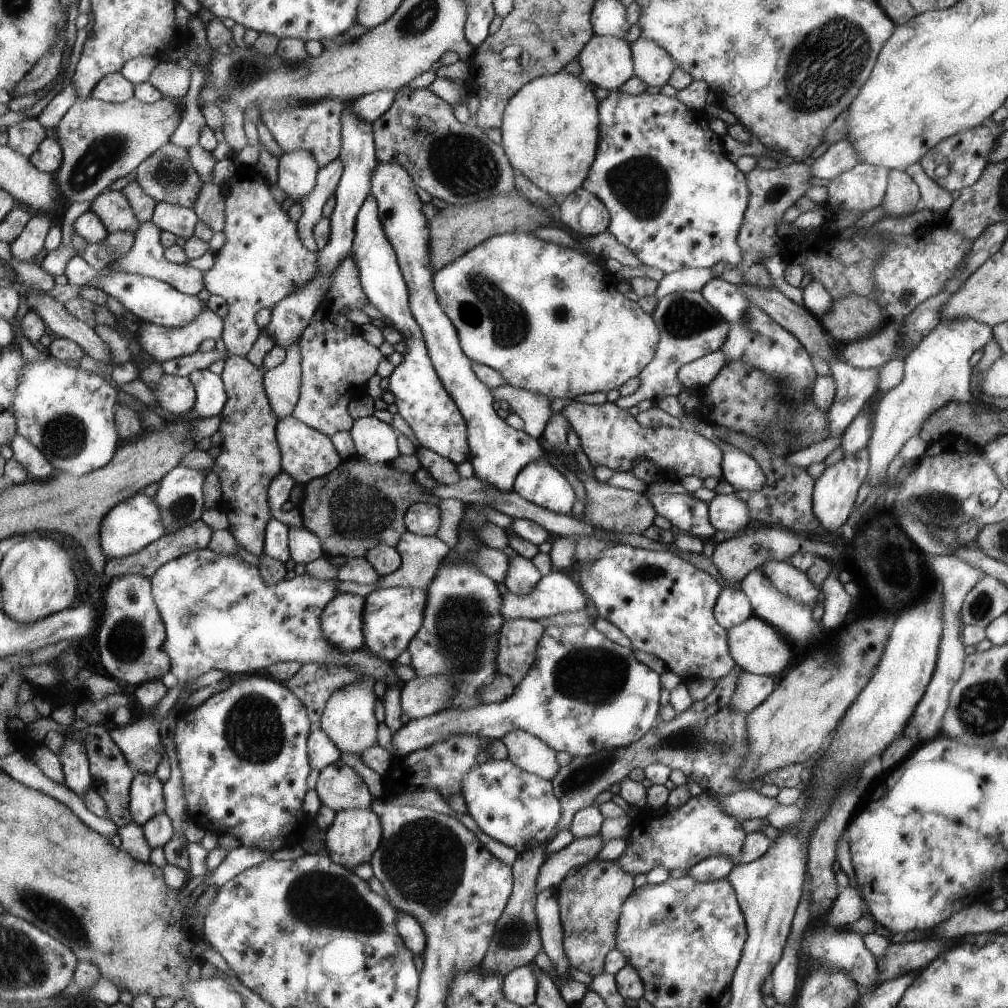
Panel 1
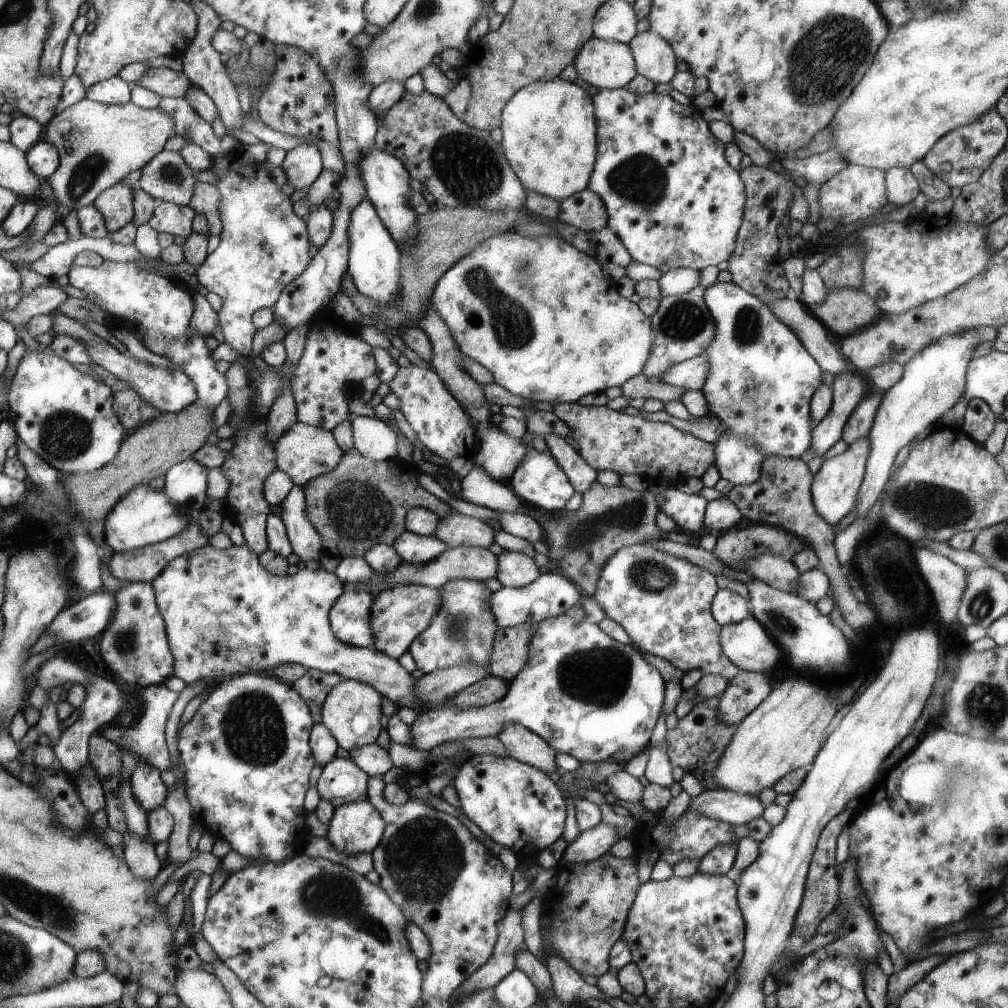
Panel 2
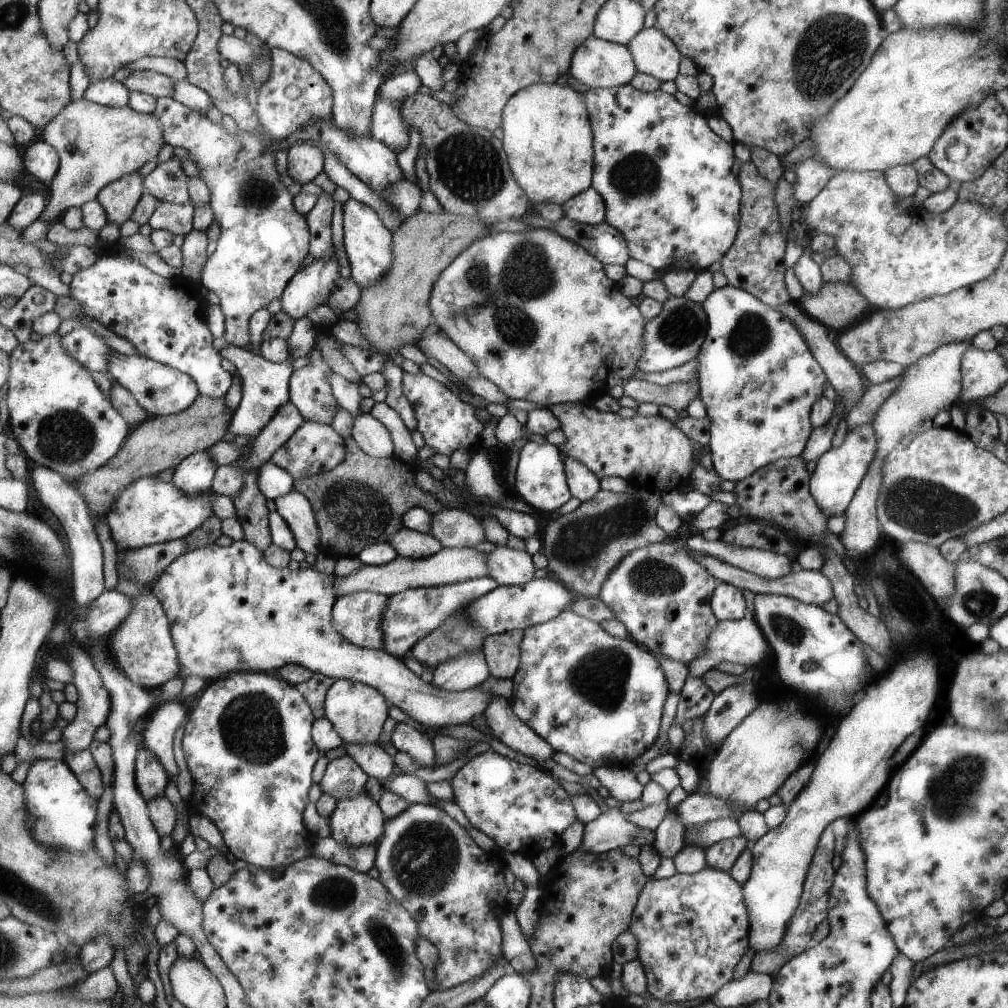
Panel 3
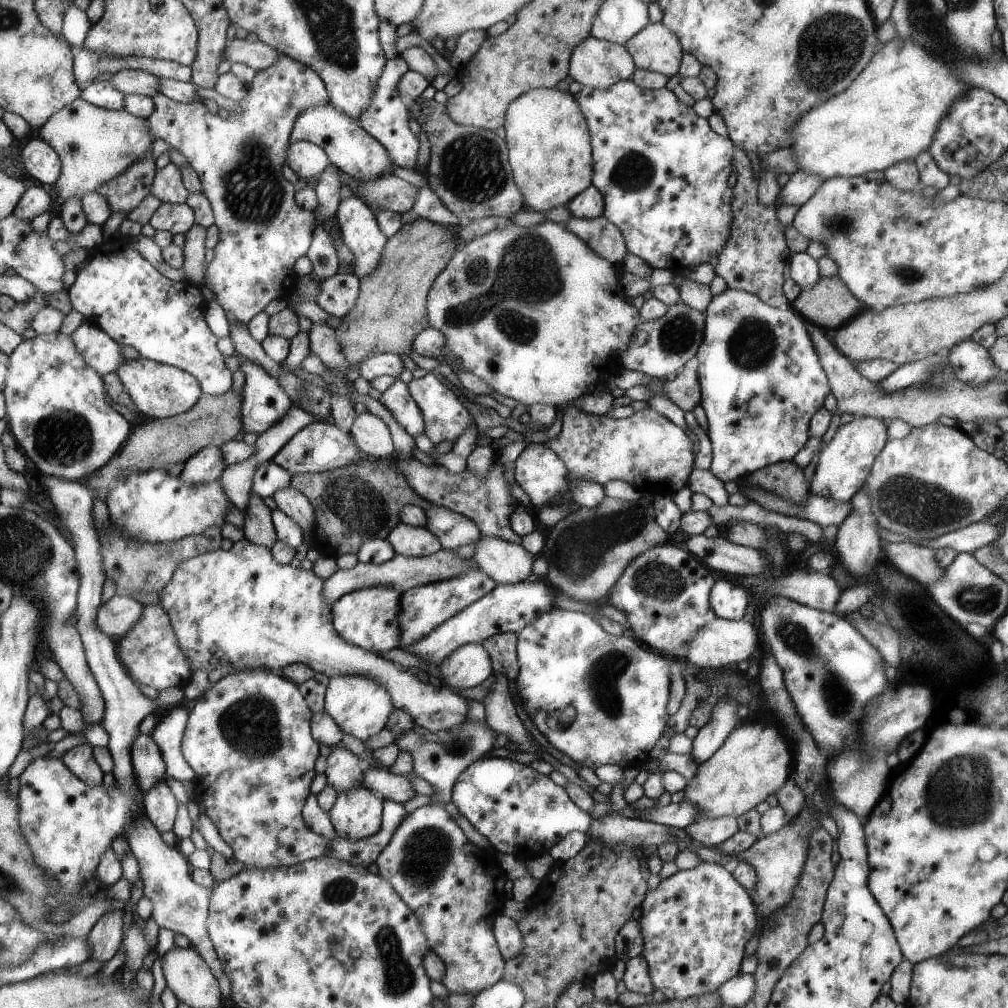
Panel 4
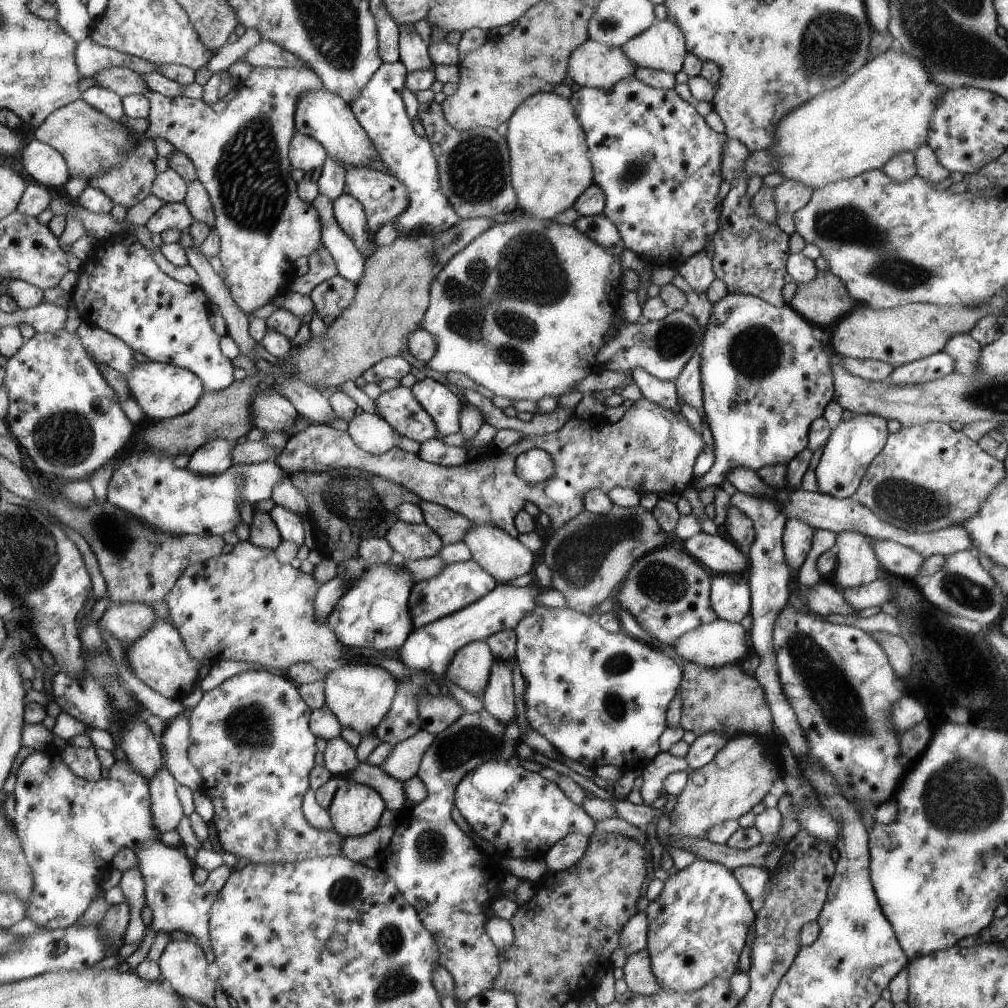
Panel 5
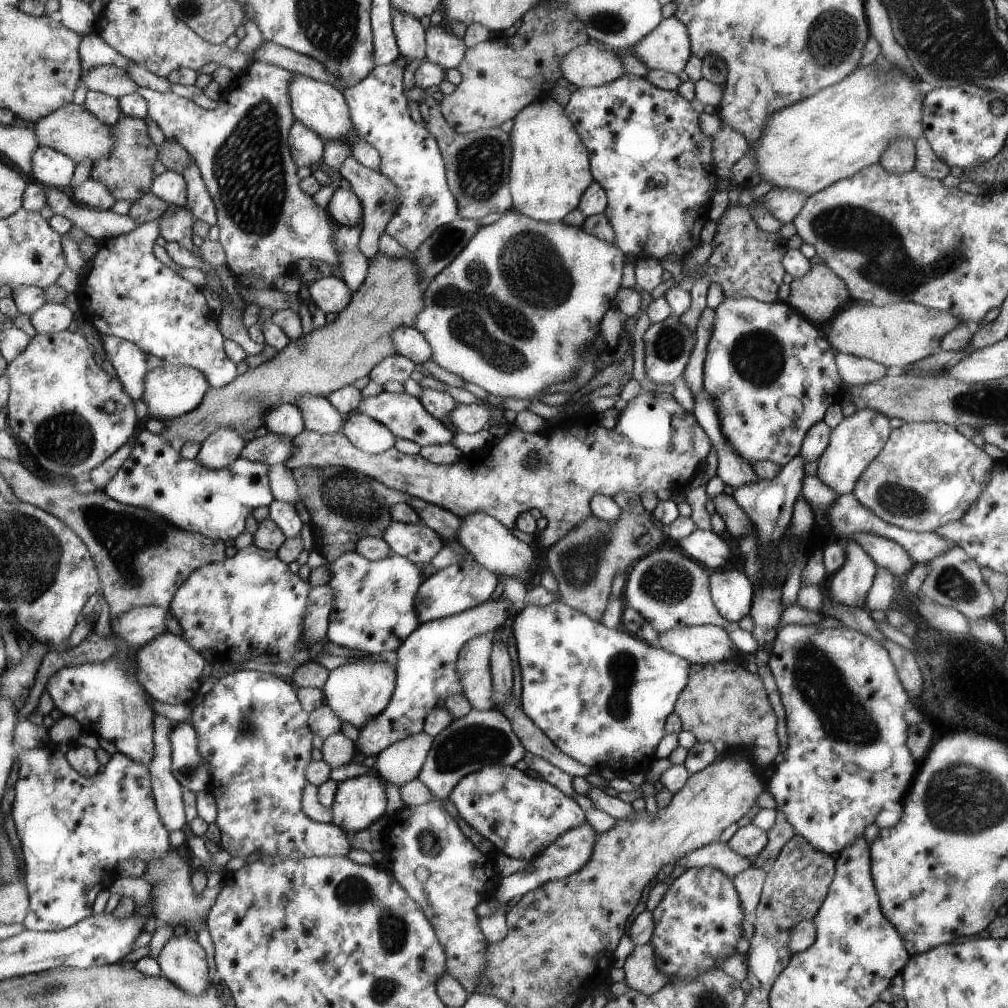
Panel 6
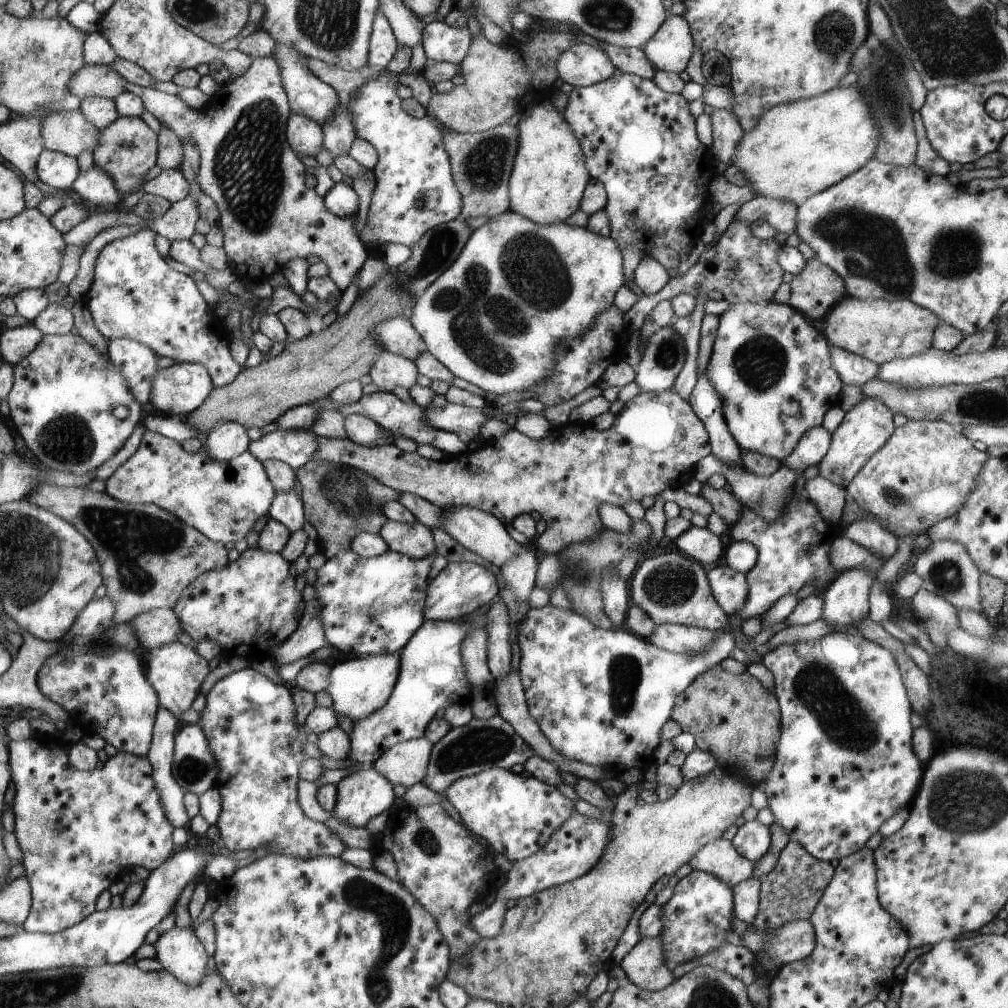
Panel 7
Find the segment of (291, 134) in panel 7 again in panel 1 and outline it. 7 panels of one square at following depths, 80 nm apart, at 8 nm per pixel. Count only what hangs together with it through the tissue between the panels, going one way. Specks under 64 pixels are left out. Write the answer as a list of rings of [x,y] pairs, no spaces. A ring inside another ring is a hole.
[[[297,148],[292,152],[283,152],[280,158],[278,186],[287,197],[303,203],[317,186],[320,170],[321,164],[311,150]]]

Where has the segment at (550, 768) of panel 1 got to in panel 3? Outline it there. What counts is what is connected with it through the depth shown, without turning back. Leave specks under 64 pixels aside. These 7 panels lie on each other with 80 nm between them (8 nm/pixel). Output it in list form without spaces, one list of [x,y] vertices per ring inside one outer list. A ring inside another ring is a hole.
[[[492,696],[482,716],[492,736],[511,750],[534,761],[551,759],[552,747],[531,728],[513,714],[510,700],[503,696]]]

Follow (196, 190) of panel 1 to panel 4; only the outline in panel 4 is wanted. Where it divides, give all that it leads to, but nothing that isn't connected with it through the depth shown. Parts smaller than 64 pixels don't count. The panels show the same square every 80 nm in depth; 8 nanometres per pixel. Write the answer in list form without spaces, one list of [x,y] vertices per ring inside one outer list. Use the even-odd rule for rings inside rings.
[[[170,163],[168,166],[157,170],[152,185],[152,194],[163,204],[188,203],[191,193],[184,184],[184,175],[177,164]]]

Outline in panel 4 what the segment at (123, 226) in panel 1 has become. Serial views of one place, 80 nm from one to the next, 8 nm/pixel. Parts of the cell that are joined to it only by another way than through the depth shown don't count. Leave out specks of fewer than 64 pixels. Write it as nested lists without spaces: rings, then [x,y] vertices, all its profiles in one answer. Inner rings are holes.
[[[149,154],[96,192],[109,202],[112,213],[128,217],[152,194],[157,170],[156,161]]]

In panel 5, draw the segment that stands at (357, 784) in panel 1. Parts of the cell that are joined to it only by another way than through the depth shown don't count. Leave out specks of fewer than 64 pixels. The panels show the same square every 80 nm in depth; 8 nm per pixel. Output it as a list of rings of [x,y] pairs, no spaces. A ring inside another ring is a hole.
[[[342,736],[327,742],[323,756],[325,765],[333,773],[333,777],[353,773],[361,764],[355,754],[355,747],[352,747]]]

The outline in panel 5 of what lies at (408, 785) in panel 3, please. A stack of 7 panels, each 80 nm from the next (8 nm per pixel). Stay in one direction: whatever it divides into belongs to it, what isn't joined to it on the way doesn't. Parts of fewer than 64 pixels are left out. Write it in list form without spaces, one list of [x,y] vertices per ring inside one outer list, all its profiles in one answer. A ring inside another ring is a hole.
[[[363,762],[353,773],[337,778],[357,781],[378,790],[389,810],[403,811],[403,804],[408,799],[405,782],[391,776],[381,765]]]

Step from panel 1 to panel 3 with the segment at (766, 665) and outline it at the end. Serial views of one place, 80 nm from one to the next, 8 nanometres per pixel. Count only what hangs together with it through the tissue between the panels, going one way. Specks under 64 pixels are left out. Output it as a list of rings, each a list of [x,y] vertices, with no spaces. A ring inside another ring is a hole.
[[[746,615],[740,620],[725,621],[719,620],[713,626],[709,637],[703,642],[703,654],[693,658],[688,665],[688,676],[700,678],[709,669],[715,669],[719,662],[741,664],[742,666],[757,666],[761,660],[765,660],[769,654],[769,645],[764,637],[760,626],[757,626],[751,616]]]

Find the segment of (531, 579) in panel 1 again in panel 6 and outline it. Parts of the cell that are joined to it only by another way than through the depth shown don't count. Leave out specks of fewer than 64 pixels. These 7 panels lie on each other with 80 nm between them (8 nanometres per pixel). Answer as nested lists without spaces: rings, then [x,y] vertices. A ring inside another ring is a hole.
[[[471,513],[461,519],[457,529],[456,540],[463,550],[471,556],[475,562],[480,563],[487,570],[495,573],[499,578],[514,578],[526,570],[533,560],[531,548],[511,535],[510,530],[504,527],[497,519],[485,513]]]

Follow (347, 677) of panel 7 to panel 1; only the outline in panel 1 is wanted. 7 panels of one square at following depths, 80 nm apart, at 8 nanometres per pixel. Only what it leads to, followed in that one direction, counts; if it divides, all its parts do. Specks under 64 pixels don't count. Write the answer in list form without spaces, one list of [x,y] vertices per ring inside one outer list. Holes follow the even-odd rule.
[[[364,676],[364,680],[357,684],[349,684],[345,688],[339,688],[331,694],[322,717],[322,728],[331,736],[337,744],[340,752],[350,752],[361,755],[378,744],[379,720],[377,709],[375,716],[375,702],[379,698],[375,695],[375,676]]]

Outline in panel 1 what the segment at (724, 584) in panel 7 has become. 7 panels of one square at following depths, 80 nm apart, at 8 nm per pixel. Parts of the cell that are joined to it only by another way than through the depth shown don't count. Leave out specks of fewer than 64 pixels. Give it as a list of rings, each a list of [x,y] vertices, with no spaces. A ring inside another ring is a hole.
[[[722,589],[713,606],[715,620],[727,632],[729,628],[741,624],[752,616],[752,606],[742,591]]]

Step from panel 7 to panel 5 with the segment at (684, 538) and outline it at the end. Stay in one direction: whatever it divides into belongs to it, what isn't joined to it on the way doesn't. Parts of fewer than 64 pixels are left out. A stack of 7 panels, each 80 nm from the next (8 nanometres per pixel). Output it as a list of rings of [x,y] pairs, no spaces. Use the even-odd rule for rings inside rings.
[[[695,533],[684,540],[683,548],[711,574],[746,576],[751,568],[746,551],[716,534]]]

